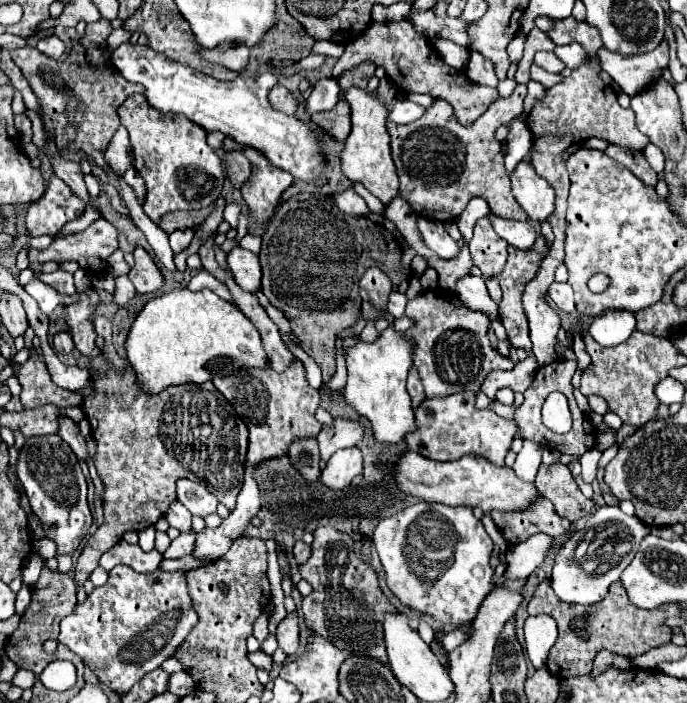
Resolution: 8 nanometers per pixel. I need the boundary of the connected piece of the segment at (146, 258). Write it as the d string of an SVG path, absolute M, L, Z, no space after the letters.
M136 247L136 249L134 249L134 259L136 259L136 265L130 269L128 277L130 277L130 281L134 283L136 291L142 293L142 295L144 295L144 293L154 293L154 291L158 291L158 289L162 287L164 279L162 279L162 275L160 275L158 267L154 265L152 257L150 257L142 247Z

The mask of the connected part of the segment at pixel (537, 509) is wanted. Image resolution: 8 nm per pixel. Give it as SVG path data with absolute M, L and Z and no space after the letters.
M534 497L526 509L490 511L490 517L494 519L504 541L510 543L512 539L512 547L520 545L534 533L552 533L562 537L570 529L570 521L562 519L546 497Z

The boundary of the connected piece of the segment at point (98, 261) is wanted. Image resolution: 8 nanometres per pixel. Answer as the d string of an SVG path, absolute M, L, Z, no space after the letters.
M98 219L96 223L92 223L86 231L80 233L72 233L68 237L56 239L52 241L52 245L44 251L36 251L30 249L30 269L34 273L40 273L40 263L44 261L56 261L56 263L64 263L64 261L76 261L80 265L80 269L94 269L96 273L104 271L108 265L108 257L118 249L118 231L112 223L108 223L106 219Z

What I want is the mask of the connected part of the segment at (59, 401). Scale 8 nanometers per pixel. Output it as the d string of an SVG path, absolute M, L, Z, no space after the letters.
M30 353L30 359L22 365L16 367L16 377L22 385L20 401L24 409L34 409L46 403L52 403L56 407L66 407L66 405L80 405L88 409L88 419L92 423L92 435L98 443L98 453L96 453L96 471L104 483L104 523L98 527L98 531L86 541L76 569L74 569L74 581L76 585L84 585L88 575L98 567L98 559L102 553L112 549L126 531L142 531L150 525L154 525L170 507L172 501L176 501L176 481L186 477L192 481L202 483L210 493L218 497L220 503L224 503L230 511L236 505L238 491L244 483L244 459L248 451L248 427L242 419L238 419L236 411L230 407L230 403L220 395L220 391L212 385L212 381L200 383L200 385L178 385L178 387L168 387L158 395L146 395L138 389L134 371L132 368L124 373L104 373L104 359L102 355L92 357L92 367L102 371L102 375L96 381L90 381L88 387L92 391L86 393L86 389L78 393L64 391L62 387L54 385L50 379L50 373L46 369L46 363Z

